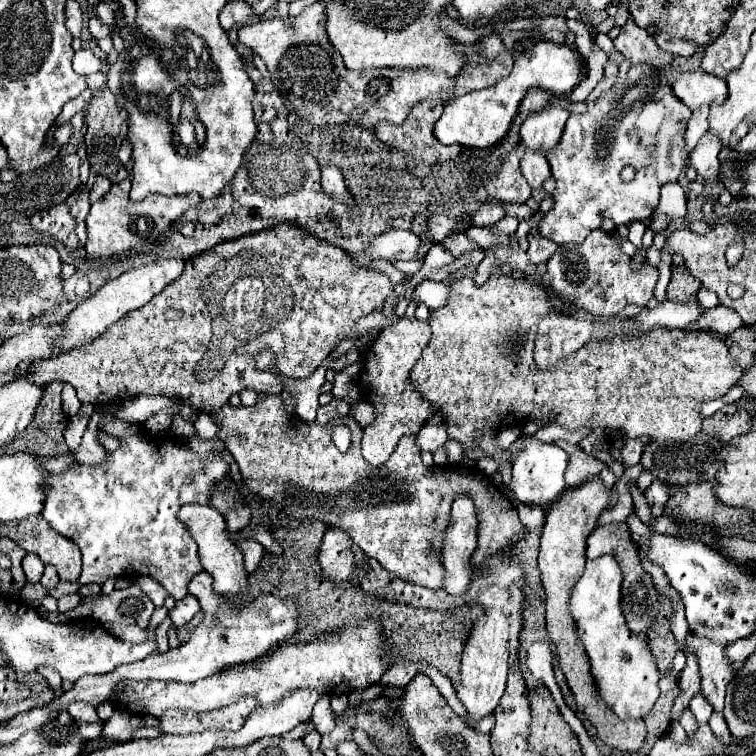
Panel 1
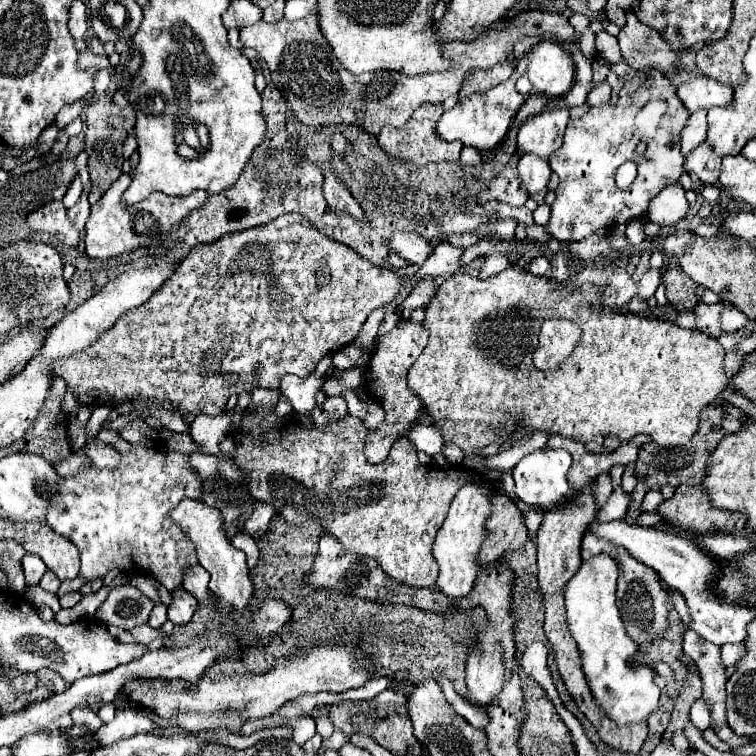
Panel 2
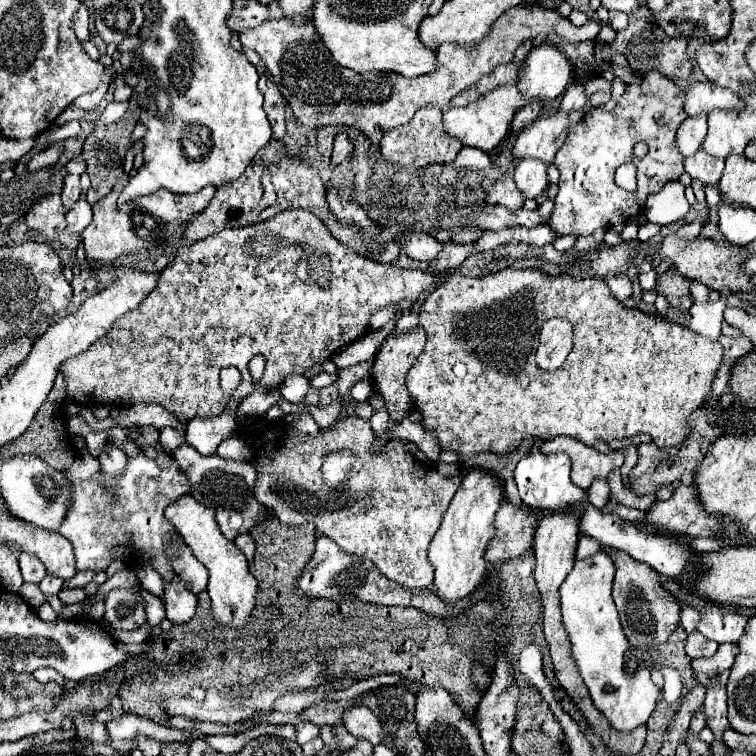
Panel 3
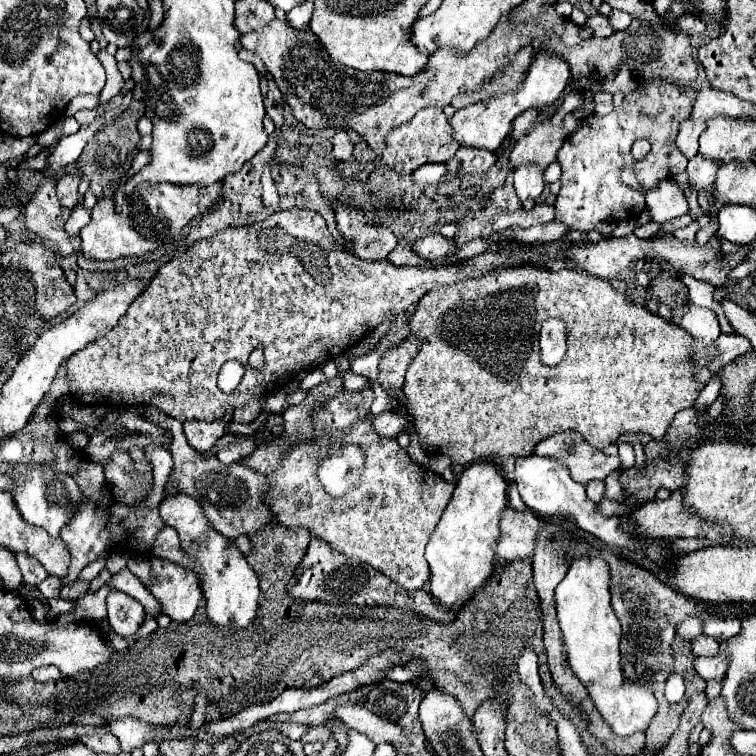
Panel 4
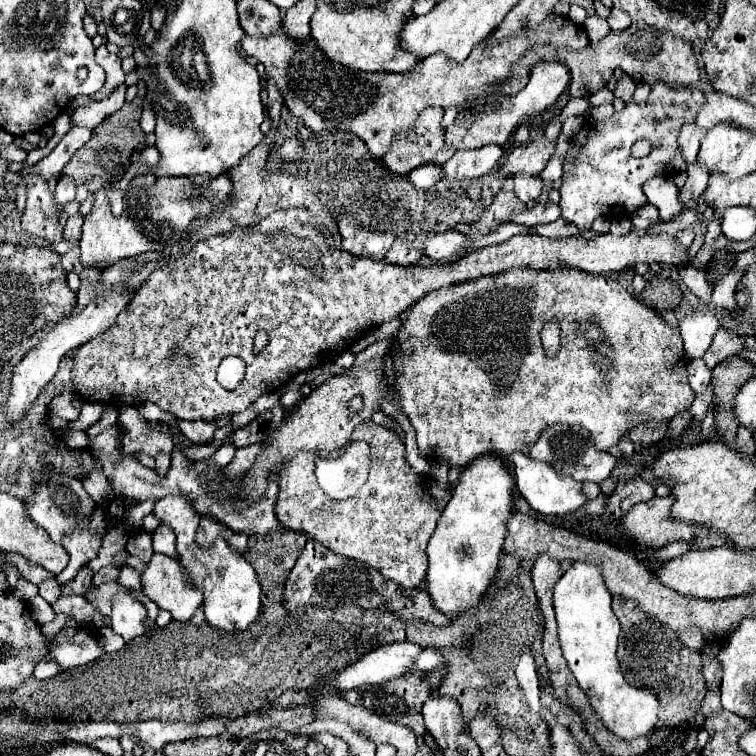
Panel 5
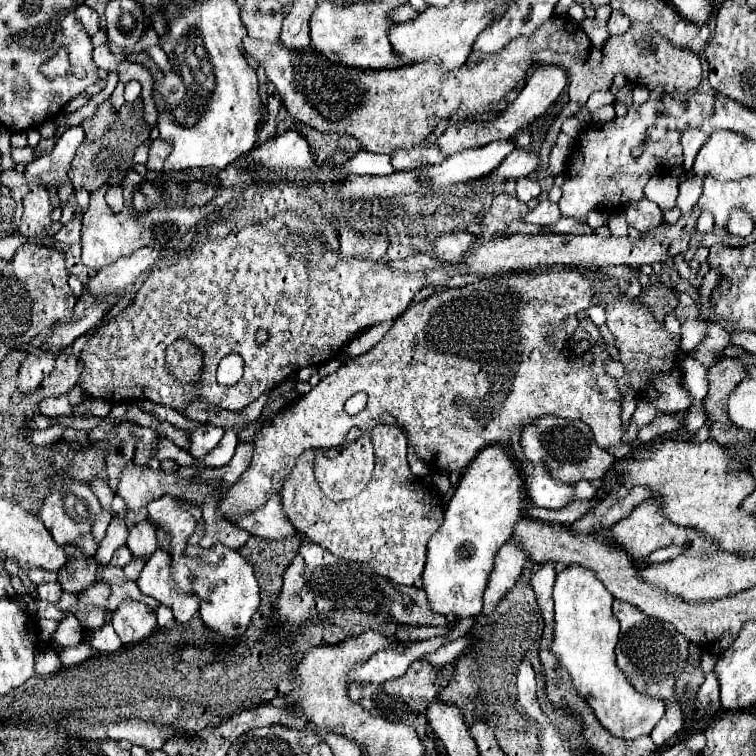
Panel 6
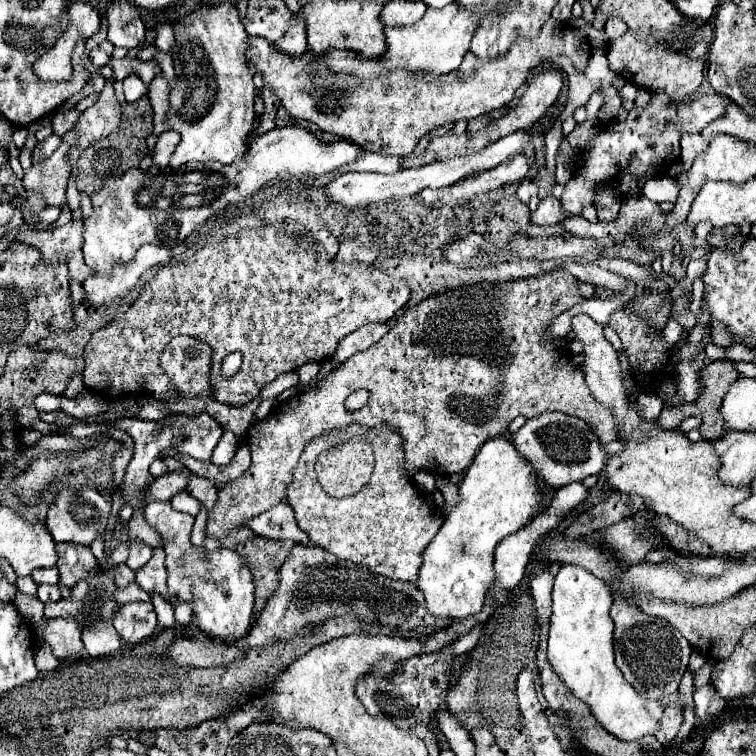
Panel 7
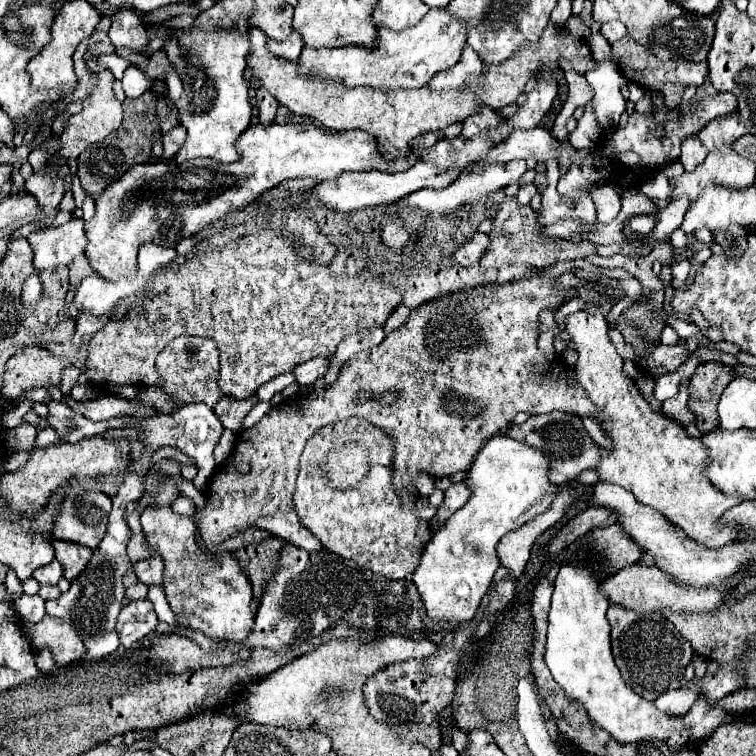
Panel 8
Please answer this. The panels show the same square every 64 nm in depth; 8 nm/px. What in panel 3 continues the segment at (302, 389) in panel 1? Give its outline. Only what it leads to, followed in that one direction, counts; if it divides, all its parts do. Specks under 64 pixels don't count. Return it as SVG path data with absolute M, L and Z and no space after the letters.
M288 376L284 380L284 384L280 386L280 394L290 402L300 404L304 400L308 388L310 388L310 384L308 384L306 376Z

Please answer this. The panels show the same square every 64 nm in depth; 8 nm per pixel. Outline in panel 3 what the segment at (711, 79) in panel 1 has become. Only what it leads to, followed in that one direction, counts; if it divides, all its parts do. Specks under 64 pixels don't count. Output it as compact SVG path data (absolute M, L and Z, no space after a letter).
M694 82L686 90L684 110L688 116L710 114L712 110L738 112L744 108L744 100L732 94L728 88L720 88L712 82Z

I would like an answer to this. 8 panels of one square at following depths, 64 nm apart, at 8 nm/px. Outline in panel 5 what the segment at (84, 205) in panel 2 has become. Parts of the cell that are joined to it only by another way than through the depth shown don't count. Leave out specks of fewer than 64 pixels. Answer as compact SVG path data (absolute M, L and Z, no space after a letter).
M80 212L74 214L74 216L70 216L68 222L66 222L66 226L64 226L64 238L68 238L68 240L80 240L82 222L84 222L84 216Z

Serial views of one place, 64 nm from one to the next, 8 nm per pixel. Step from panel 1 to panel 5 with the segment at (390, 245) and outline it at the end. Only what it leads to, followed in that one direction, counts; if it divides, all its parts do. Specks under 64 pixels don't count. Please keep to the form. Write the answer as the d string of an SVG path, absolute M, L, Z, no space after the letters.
M446 230L446 232L430 236L426 240L424 254L438 264L448 264L448 262L460 260L466 254L468 246L470 246L470 242L464 234L454 232L454 230Z

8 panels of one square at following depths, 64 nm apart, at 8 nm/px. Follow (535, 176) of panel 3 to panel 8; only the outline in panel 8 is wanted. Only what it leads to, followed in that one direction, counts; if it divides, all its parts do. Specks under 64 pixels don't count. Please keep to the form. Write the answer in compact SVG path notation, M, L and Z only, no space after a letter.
M526 184L526 186L522 186L522 188L518 190L518 196L516 196L518 204L528 206L528 204L530 204L530 200L532 200L532 196L534 196L536 192L538 192L538 190L536 190L536 186L534 186L534 184Z

